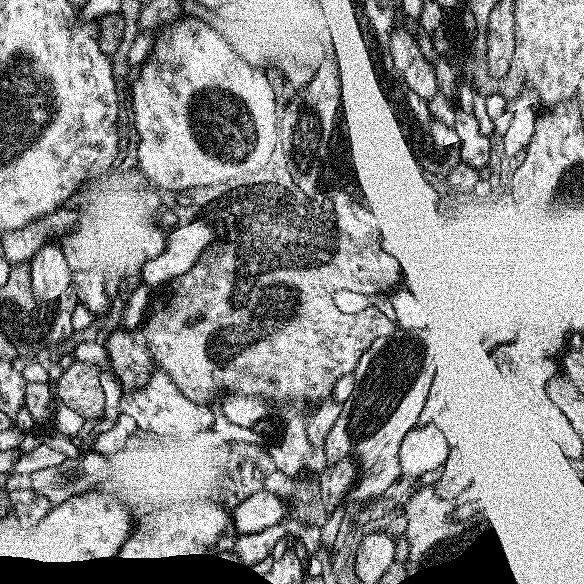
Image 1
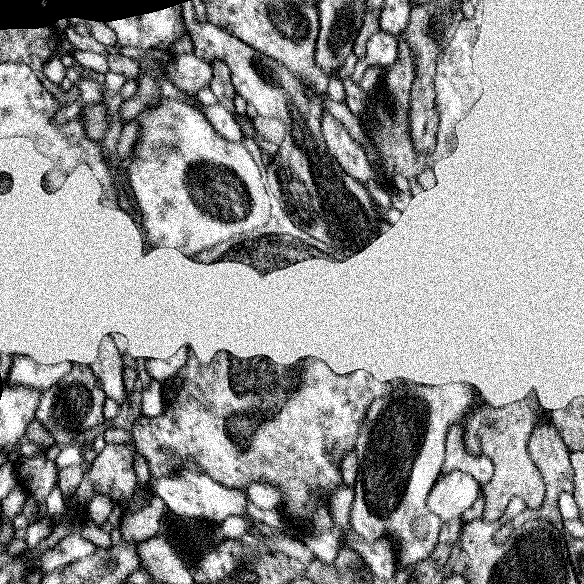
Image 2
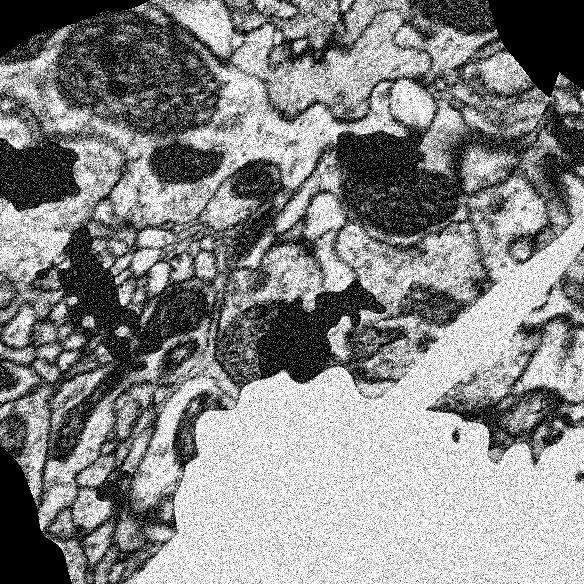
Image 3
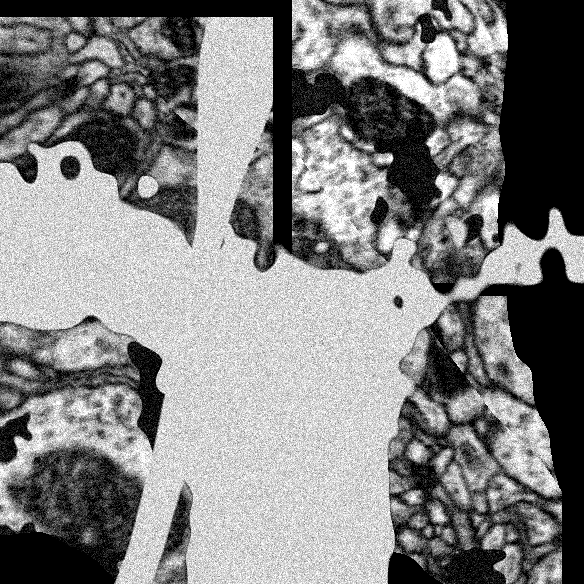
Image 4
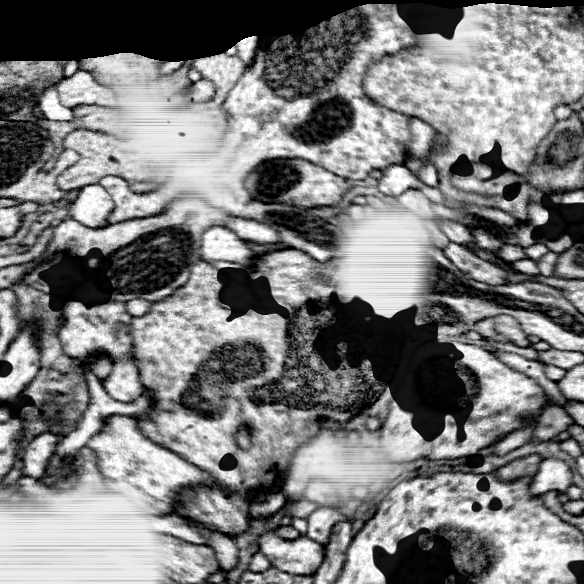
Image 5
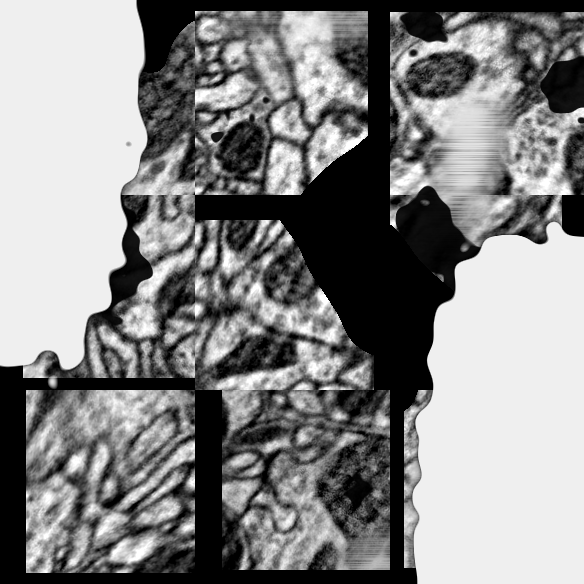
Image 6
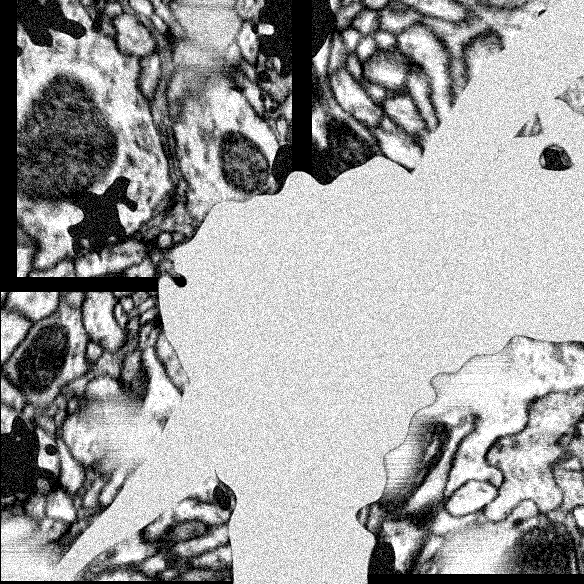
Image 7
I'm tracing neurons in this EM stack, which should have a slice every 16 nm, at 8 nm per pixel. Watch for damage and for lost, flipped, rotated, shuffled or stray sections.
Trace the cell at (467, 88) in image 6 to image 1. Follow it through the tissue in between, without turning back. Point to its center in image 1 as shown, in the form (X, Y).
(201, 118)

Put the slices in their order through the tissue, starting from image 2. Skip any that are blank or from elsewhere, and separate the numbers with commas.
2, 4, 1, 5, 3, 7, 6

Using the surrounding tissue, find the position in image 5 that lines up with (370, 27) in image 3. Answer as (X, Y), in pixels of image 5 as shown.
(94, 133)

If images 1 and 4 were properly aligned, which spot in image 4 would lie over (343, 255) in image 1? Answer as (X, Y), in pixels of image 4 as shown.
(248, 197)

